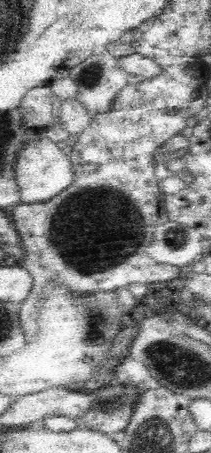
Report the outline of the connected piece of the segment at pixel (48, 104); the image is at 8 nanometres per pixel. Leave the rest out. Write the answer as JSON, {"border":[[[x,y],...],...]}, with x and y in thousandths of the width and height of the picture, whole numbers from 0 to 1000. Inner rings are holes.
{"border":[[[242,190],[166,192],[123,205],[85,247],[133,285],[227,285],[270,265],[270,221]]]}

